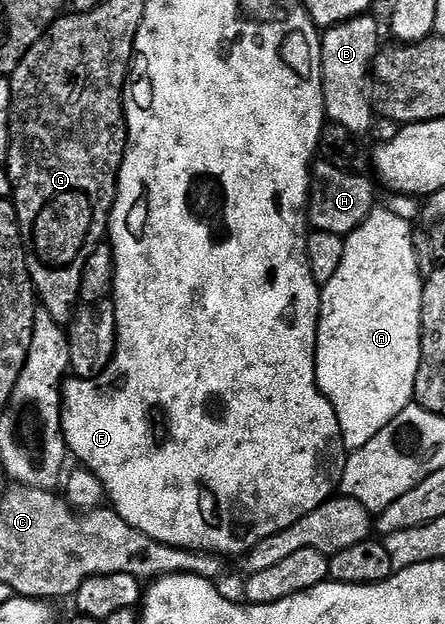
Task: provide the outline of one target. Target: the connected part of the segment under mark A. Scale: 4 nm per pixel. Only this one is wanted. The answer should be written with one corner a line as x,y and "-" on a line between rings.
387,206
373,208
362,224
344,237
342,263
334,278
322,285
316,335
316,384
330,406
334,406
334,414
338,414
338,426
348,450
366,446
382,426
390,426
413,403
416,394
418,366
422,362
420,319
424,280
414,256
413,231
410,221
398,218

